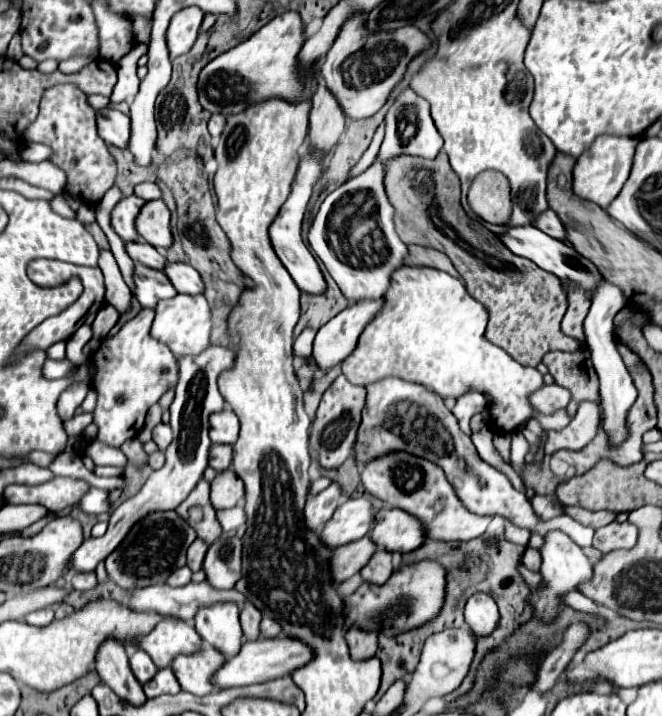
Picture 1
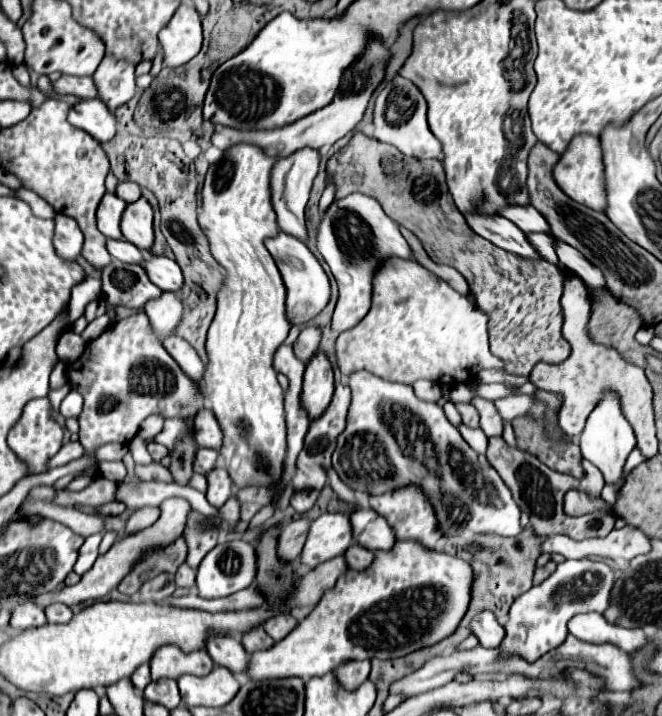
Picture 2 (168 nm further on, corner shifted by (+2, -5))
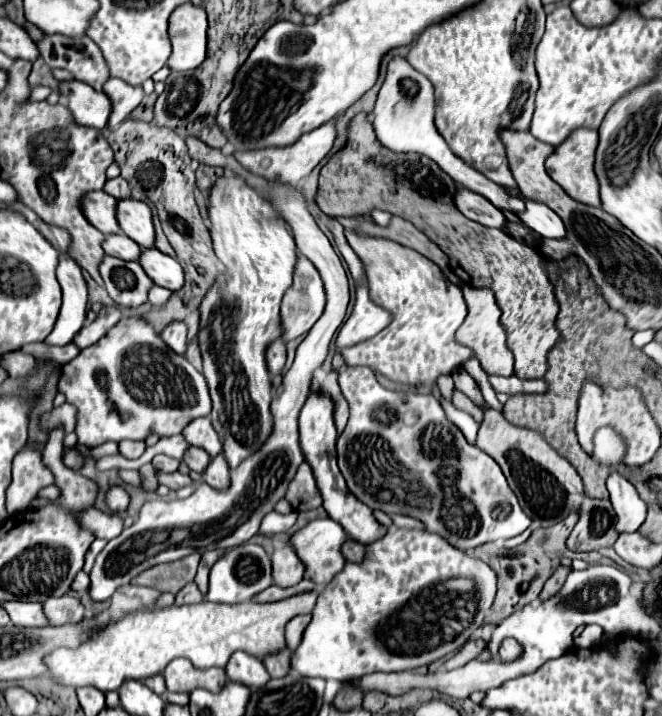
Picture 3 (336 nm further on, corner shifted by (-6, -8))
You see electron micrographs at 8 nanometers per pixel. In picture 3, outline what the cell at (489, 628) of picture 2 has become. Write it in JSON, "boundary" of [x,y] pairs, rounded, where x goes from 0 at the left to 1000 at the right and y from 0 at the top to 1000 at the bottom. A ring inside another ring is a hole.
{"boundary":[[[763,891],[754,905],[754,919],[757,919],[757,925],[775,925],[787,916],[787,911],[790,911],[790,905],[787,905],[787,899],[781,899],[781,894]]]}

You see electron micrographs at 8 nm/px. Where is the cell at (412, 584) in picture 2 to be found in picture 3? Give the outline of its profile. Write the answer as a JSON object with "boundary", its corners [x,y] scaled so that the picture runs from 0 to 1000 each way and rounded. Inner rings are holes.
{"boundary":[[[591,735],[582,743],[582,749],[576,749],[563,760],[551,763],[551,782],[548,785],[542,785],[542,788],[524,785],[518,791],[518,796],[497,816],[482,821],[479,844],[473,849],[473,866],[461,877],[455,902],[446,908],[446,919],[440,922],[440,933],[455,939],[455,944],[467,944],[467,947],[527,953],[527,950],[548,947],[551,941],[560,941],[560,939],[606,939],[606,936],[624,936],[624,933],[633,933],[633,930],[645,930],[645,927],[651,927],[663,919],[672,919],[675,913],[693,908],[708,894],[708,888],[730,872],[733,858],[745,844],[748,824],[751,824],[748,799],[730,782],[724,782],[718,777],[705,777],[702,771],[696,771],[687,763],[681,763],[678,757],[672,757],[663,746],[654,746],[654,743],[645,743],[645,740],[603,740],[603,737]]]}

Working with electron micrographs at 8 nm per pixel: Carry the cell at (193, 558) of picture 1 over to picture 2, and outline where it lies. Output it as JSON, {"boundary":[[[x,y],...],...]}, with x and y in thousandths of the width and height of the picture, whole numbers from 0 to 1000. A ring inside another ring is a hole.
{"boundary":[[[276,786],[273,792],[270,792],[270,797],[264,800],[264,806],[267,806],[267,820],[295,820],[295,795],[289,795],[282,786]]]}

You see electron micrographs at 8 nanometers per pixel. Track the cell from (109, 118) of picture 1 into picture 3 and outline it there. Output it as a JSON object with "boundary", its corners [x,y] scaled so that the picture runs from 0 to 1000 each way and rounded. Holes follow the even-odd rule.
{"boundary":[[[113,109],[89,115],[89,128],[95,140],[101,140],[101,151],[116,173],[159,182],[168,156],[168,140],[156,128],[147,128],[134,117]]]}

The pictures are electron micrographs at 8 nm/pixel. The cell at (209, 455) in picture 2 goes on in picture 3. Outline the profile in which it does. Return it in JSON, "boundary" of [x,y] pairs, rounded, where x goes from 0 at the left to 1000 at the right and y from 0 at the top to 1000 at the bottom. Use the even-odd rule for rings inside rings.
{"boundary":[[[282,626],[282,631],[276,634],[276,645],[285,651],[285,656],[292,656],[292,659],[307,659],[310,656],[310,651],[316,648],[316,642],[319,642],[319,637],[310,631],[310,628],[304,628],[304,626]]]}

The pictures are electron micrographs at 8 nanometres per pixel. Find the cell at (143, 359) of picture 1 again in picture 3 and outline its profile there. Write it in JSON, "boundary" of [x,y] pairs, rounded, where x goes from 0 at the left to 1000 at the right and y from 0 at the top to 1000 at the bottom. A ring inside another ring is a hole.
{"boundary":[[[183,444],[171,458],[162,461],[162,466],[159,466],[150,478],[144,478],[140,483],[122,489],[107,506],[95,508],[92,522],[89,522],[89,534],[86,534],[86,545],[89,545],[92,550],[98,550],[98,556],[101,556],[101,561],[104,561],[107,567],[116,570],[113,606],[116,606],[119,620],[131,620],[134,626],[153,623],[153,620],[159,620],[159,617],[165,617],[165,615],[171,615],[171,617],[183,617],[183,615],[219,615],[225,606],[237,606],[237,609],[243,609],[243,612],[264,609],[264,606],[273,606],[273,601],[276,601],[289,587],[295,587],[295,584],[301,584],[301,581],[316,581],[316,575],[319,575],[316,545],[313,545],[313,536],[310,536],[310,528],[304,525],[304,520],[298,520],[276,497],[264,494],[264,492],[243,475],[243,469],[231,461],[231,455],[222,453],[222,450],[216,450],[216,447],[210,447],[210,444]]]}

